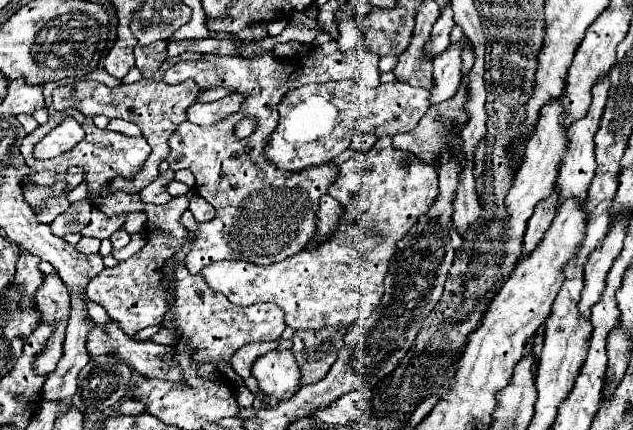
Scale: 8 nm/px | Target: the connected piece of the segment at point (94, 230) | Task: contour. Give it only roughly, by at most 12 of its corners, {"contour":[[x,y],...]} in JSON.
{"contour":[[93,209],[91,223],[81,235],[109,239],[125,221],[125,215],[107,217]]}

